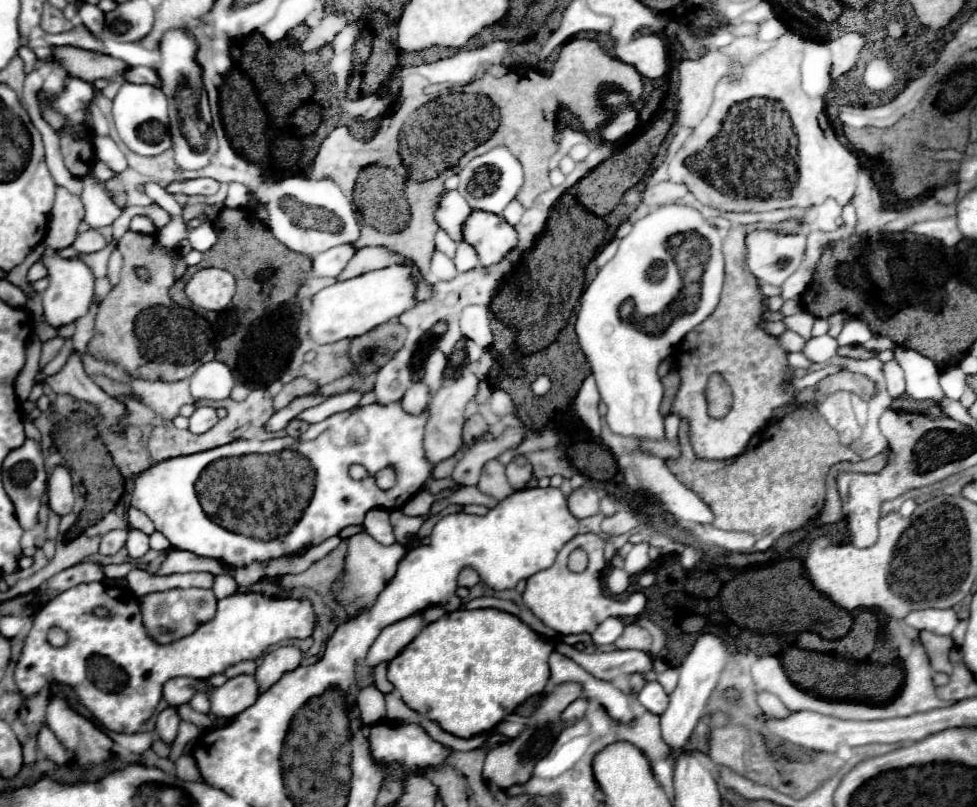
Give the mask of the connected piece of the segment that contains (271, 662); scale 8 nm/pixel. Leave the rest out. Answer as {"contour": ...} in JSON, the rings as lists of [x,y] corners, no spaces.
{"contour":[[[293,645],[279,647],[279,649],[267,653],[255,671],[259,691],[267,691],[267,687],[271,687],[285,671],[299,667],[301,659],[303,659],[303,653]]]}

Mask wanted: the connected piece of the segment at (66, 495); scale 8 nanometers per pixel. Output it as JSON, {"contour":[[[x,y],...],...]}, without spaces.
{"contour":[[[55,467],[49,475],[49,507],[59,515],[65,517],[71,513],[75,505],[75,495],[71,489],[71,477],[65,467]]]}

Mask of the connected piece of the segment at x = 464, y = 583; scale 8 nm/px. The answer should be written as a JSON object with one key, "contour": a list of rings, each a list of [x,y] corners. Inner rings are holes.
{"contour":[[[465,567],[465,569],[461,569],[457,581],[461,587],[473,587],[479,583],[479,573],[473,567]]]}

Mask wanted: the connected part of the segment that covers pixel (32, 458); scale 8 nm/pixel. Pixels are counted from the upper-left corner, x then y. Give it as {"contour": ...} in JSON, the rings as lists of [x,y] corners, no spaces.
{"contour":[[[25,439],[25,443],[17,449],[13,449],[5,461],[3,461],[3,485],[7,495],[11,497],[15,505],[17,519],[23,529],[33,529],[37,525],[37,515],[41,509],[41,495],[47,489],[47,471],[45,471],[45,459],[39,449],[39,445],[33,439]]]}

